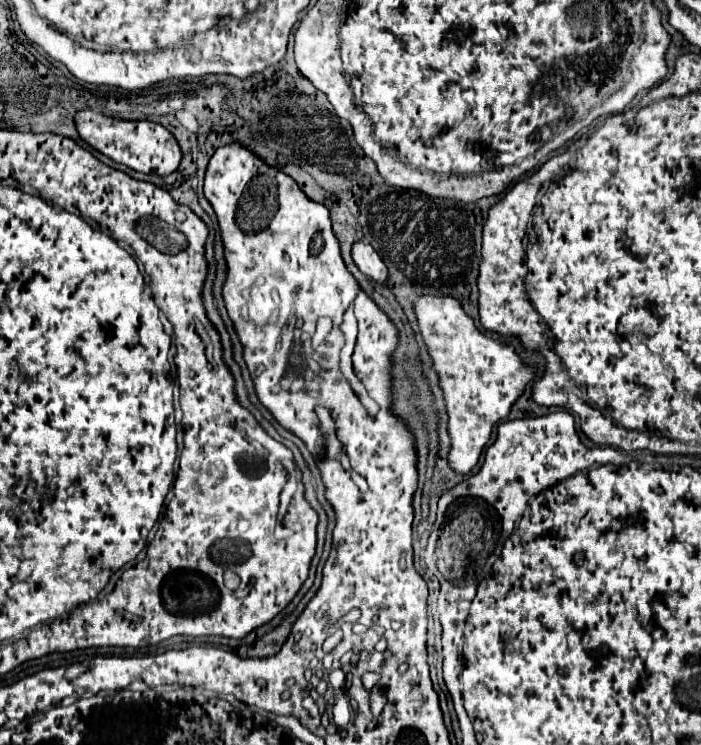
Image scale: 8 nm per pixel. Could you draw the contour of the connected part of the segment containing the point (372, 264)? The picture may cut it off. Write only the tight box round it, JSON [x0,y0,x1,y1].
[352,240,388,282]

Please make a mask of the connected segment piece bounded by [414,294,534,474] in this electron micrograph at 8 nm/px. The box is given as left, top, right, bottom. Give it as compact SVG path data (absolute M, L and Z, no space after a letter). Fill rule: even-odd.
M422 294L414 300L414 314L438 372L438 386L448 412L448 464L456 474L470 474L490 440L492 426L508 416L526 384L534 378L534 368L522 362L512 344L482 334L454 296Z

